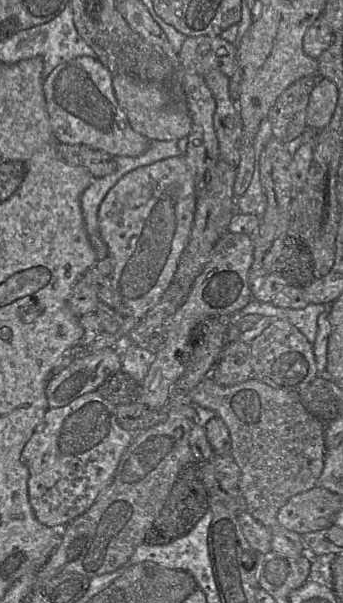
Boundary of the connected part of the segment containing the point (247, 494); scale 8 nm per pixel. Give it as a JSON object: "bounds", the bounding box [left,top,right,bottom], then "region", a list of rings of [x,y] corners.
{"bounds":[189,376,326,557],"region":[[[208,376],[190,392],[189,400],[195,406],[212,410],[226,424],[231,437],[231,455],[241,470],[239,489],[246,500],[247,512],[271,532],[272,551],[288,557],[307,553],[301,535],[284,528],[279,523],[277,514],[291,497],[318,485],[324,467],[326,423],[305,408],[298,391],[274,388],[257,378],[224,386]]]}

